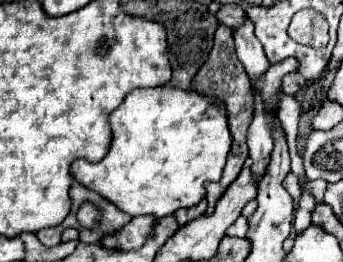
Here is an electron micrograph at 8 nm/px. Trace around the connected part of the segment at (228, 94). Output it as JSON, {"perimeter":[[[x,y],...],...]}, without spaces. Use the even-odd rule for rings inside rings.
{"perimeter":[[[219,25],[217,33],[215,33],[215,45],[209,53],[209,59],[205,61],[205,65],[199,69],[199,73],[195,75],[193,83],[191,83],[191,89],[193,91],[199,91],[199,93],[205,93],[209,97],[217,97],[223,101],[223,105],[227,107],[227,119],[229,119],[229,131],[233,135],[233,145],[231,145],[231,151],[229,151],[229,157],[227,157],[227,165],[225,165],[225,171],[223,171],[223,177],[217,181],[217,183],[207,183],[207,215],[213,215],[215,211],[215,203],[217,199],[223,195],[223,191],[229,187],[229,183],[233,183],[239,175],[239,171],[243,169],[243,163],[245,159],[249,157],[247,153],[247,143],[245,143],[245,135],[247,135],[247,127],[251,123],[251,107],[253,107],[253,99],[251,99],[251,85],[247,81],[247,75],[245,75],[245,69],[243,65],[239,63],[237,55],[235,55],[235,41],[233,41],[233,31],[229,27],[223,27]]]}

